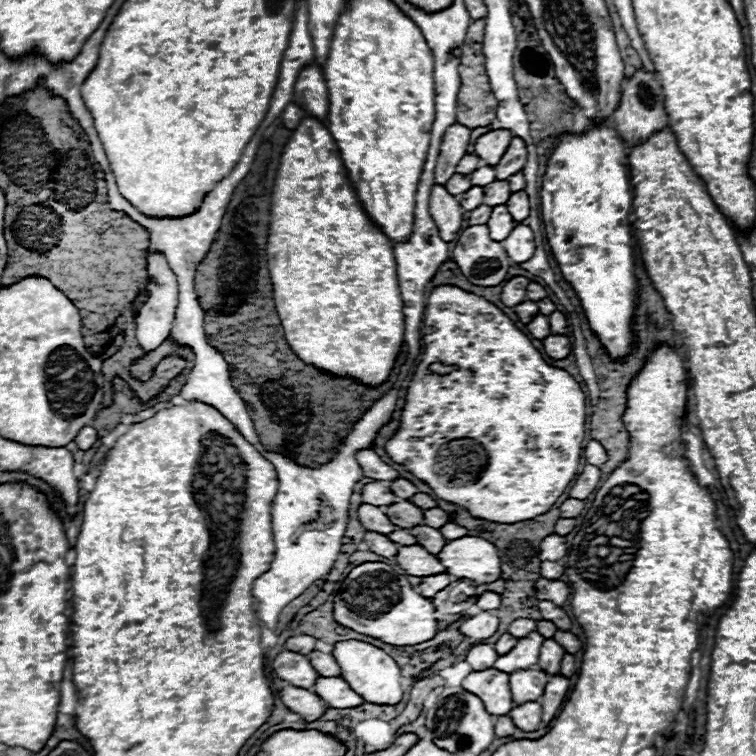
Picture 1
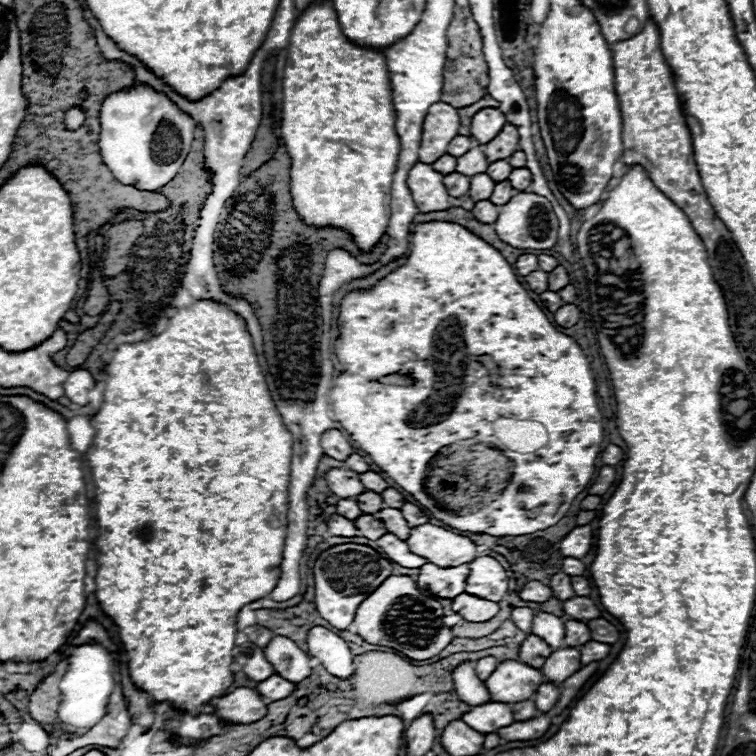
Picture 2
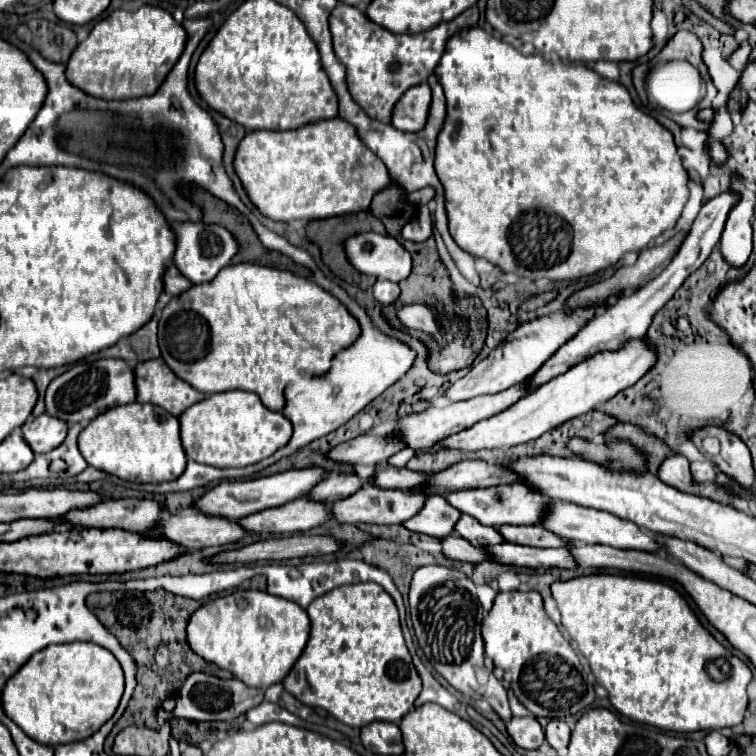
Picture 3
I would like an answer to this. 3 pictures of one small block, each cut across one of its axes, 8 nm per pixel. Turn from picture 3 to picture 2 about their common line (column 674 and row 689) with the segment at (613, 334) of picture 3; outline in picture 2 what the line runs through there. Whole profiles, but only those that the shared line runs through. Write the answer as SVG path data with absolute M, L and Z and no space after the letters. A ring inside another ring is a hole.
M272 676L272 678L266 678L264 682L258 682L254 688L258 690L258 694L260 694L266 702L276 702L276 700L280 700L280 698L286 698L286 696L292 692L294 684L292 684L292 682L286 682L286 680L280 678L280 676Z

